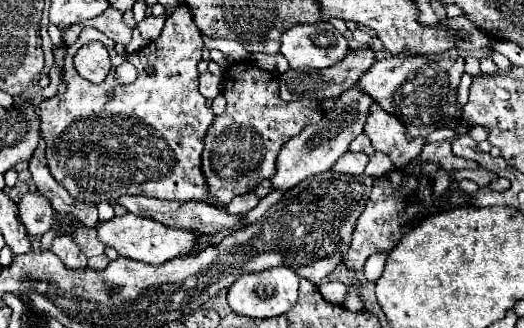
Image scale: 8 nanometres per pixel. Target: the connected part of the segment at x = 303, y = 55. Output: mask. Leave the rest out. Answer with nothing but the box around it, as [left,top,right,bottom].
[280,21,348,69]

